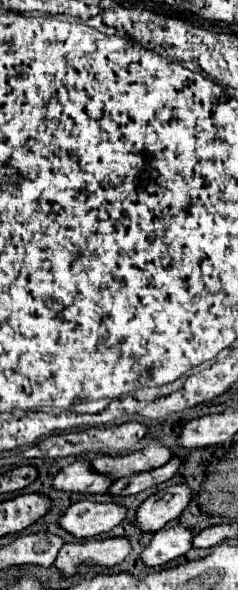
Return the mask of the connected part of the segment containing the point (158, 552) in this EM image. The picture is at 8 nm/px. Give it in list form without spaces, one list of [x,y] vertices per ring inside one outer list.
[[[182,525],[166,527],[154,533],[150,545],[140,553],[140,563],[146,567],[160,567],[192,549],[192,533]]]

